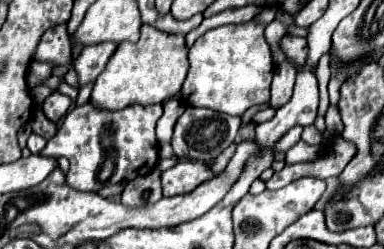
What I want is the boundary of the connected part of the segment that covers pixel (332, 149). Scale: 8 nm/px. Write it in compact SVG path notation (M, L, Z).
M336 136L334 140L330 140L322 154L316 160L310 162L300 162L300 164L286 164L280 172L274 172L274 176L266 182L268 190L278 190L284 188L286 184L304 178L304 176L314 176L320 180L326 180L330 176L338 176L344 166L356 156L356 146L348 140L344 140L342 136Z

